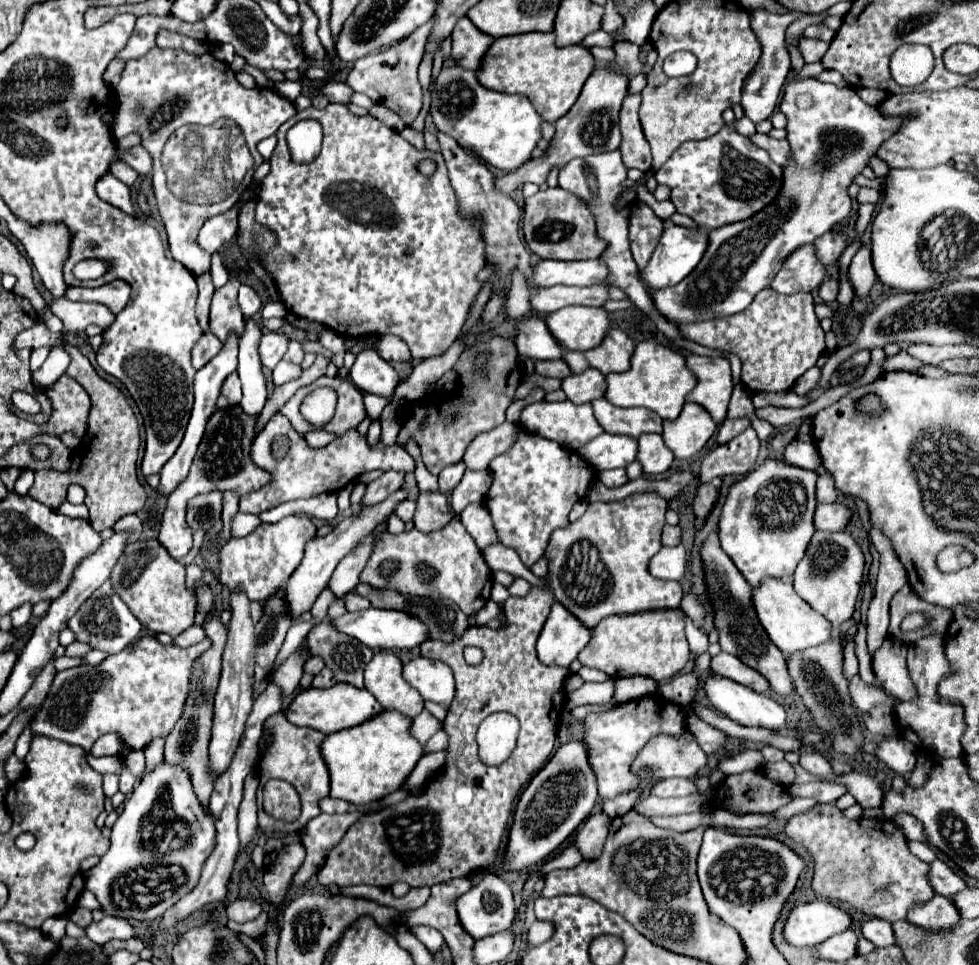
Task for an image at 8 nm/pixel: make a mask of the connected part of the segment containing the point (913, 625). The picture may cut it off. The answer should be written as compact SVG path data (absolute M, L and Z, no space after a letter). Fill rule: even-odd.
M912 613L907 615L902 623L901 630L917 630L917 628L921 628L923 626L924 619L919 613Z

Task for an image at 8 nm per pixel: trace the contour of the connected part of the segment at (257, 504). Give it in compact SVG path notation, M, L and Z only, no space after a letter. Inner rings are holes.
M275 414L265 424L265 428L261 430L259 436L261 438L257 438L253 442L253 462L261 464L261 468L269 468L269 472L273 472L273 476L277 476L277 480L273 480L273 484L269 484L269 488L261 488L261 492L251 492L249 496L243 496L239 500L239 512L261 514L261 512L271 510L271 508L275 508L283 502L289 502L289 500L313 498L313 496L319 496L325 492L339 492L343 486L347 486L359 474L369 472L369 470L377 470L377 468L379 470L395 470L395 472L403 472L403 474L413 474L417 468L417 462L413 456L401 458L401 454L409 454L409 452L405 452L397 444L385 448L379 442L377 446L369 448L369 458L367 458L367 440L365 440L365 436L359 436L357 430L345 432L345 436L341 436L341 440L333 440L331 444L327 444L321 450L313 450L307 446L303 436L297 436L291 422L279 414ZM279 436L287 436L289 452L285 456L281 456L279 462L273 462L275 460L273 458L273 442Z

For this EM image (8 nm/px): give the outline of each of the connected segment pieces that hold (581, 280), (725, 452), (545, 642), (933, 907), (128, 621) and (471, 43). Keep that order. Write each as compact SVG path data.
M601 258L579 260L579 262L559 262L559 260L541 260L533 268L529 284L533 286L595 286L605 284L609 268Z
M749 426L731 442L717 446L701 464L699 484L707 484L717 476L747 474L749 470L753 470L759 442L761 440L757 438L757 432Z
M553 602L551 614L537 640L539 660L545 666L569 666L587 646L589 636L589 628L581 626L581 622L561 604Z
M935 894L929 904L923 904L921 908L911 908L907 920L923 930L951 932L961 920L961 916L949 898Z
M105 582L97 592L93 592L93 596L89 596L89 600L85 600L85 604L81 604L81 608L67 622L67 628L73 630L77 642L89 644L93 650L101 650L109 656L119 654L127 646L131 646L143 630L141 622L129 612L127 604L111 590L109 582Z
M467 16L457 20L451 40L451 60L465 70L477 70L481 64L481 56L493 42L493 38L475 28L475 24Z

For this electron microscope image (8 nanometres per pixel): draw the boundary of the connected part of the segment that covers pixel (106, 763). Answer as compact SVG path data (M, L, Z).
M87 754L87 760L93 770L101 774L121 774L123 772L123 760L119 756L107 756L107 758L93 758Z

